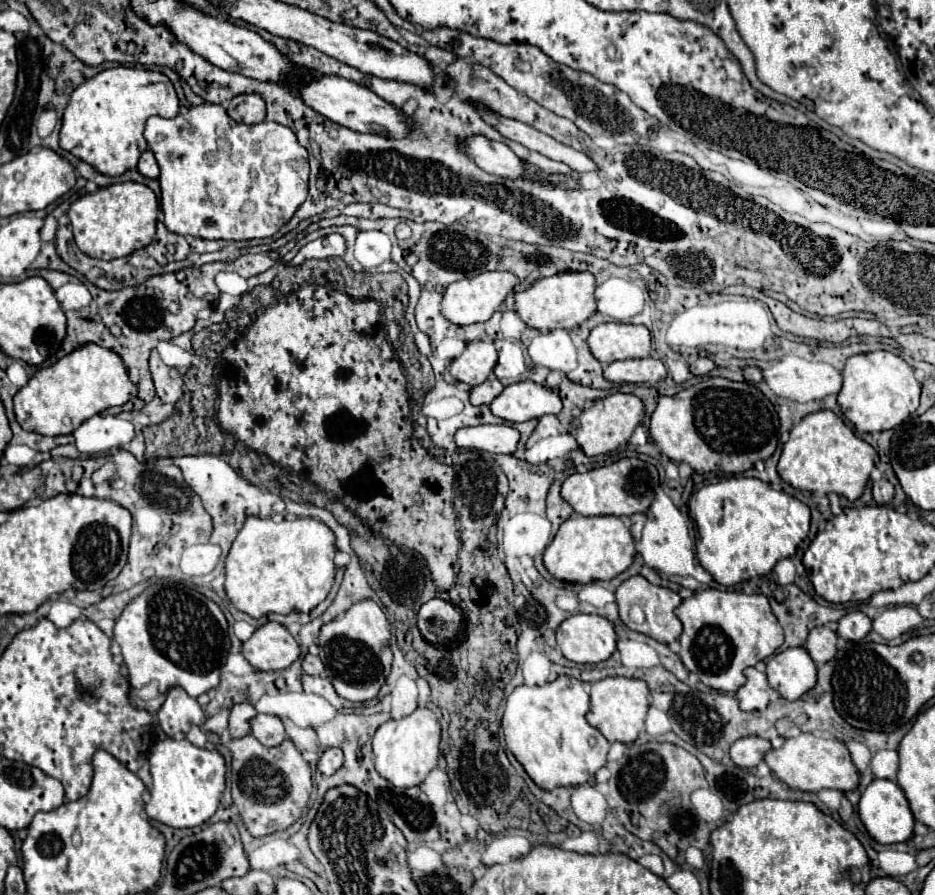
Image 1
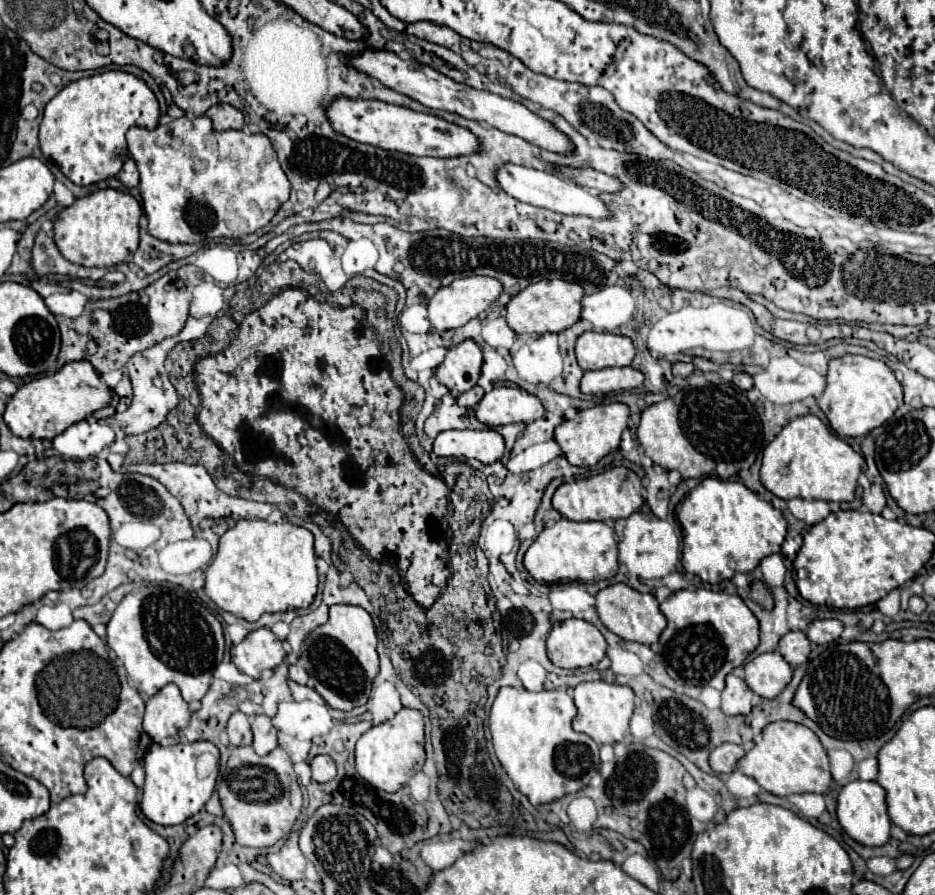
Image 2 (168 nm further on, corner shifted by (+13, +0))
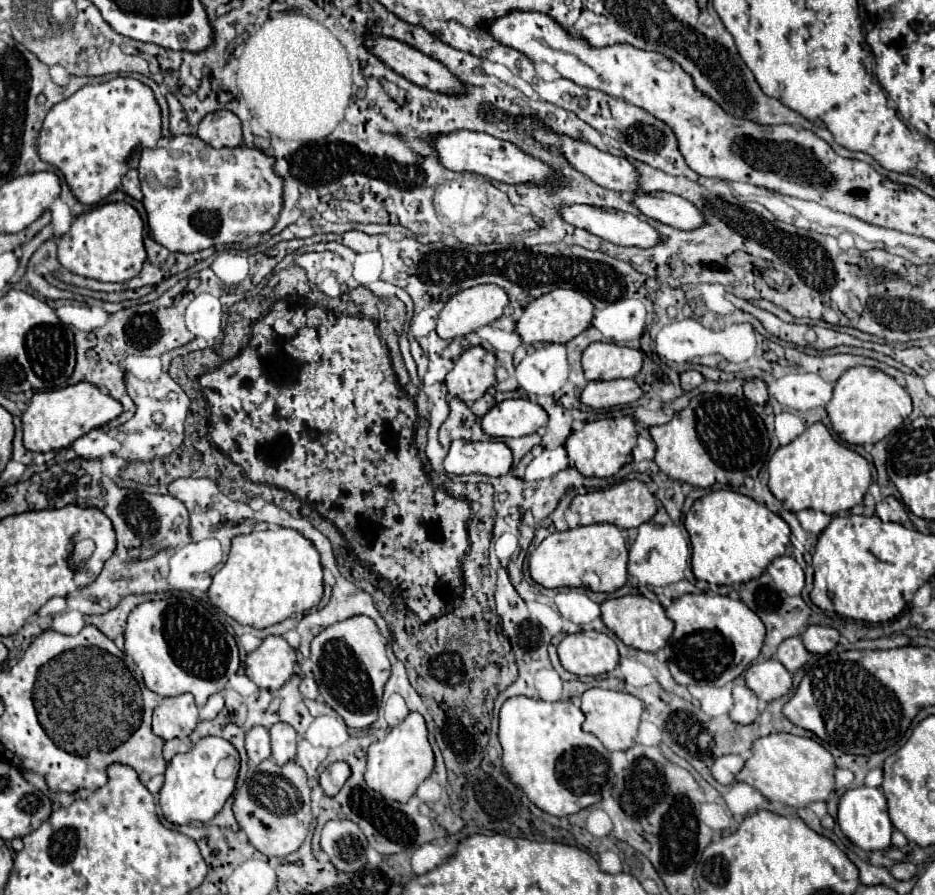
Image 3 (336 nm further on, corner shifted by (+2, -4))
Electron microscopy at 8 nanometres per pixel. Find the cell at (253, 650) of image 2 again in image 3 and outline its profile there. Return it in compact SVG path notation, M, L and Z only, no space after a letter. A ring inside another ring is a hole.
M267 636L255 652L247 654L245 672L259 688L279 690L295 674L295 650L281 636Z

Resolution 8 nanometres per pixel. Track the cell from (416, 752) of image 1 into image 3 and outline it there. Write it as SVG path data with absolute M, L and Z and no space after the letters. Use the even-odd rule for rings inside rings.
M411 712L399 726L395 726L385 740L373 742L367 750L367 772L365 772L365 782L367 786L381 794L387 800L397 800L397 802L407 802L417 786L429 778L433 772L435 760L433 760L433 750L427 740L427 726L425 720L419 712Z

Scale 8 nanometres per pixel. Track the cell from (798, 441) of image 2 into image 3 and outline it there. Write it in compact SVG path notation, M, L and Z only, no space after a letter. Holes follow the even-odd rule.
M815 422L813 426L809 426L801 436L797 436L787 446L777 448L775 454L771 456L767 468L769 468L769 482L767 482L769 490L783 504L785 510L795 512L795 514L801 510L807 510L807 508L819 510L829 516L851 510L853 506L863 504L863 496L871 486L871 464L857 452L853 452L853 450L845 448L841 442L837 442L821 422Z

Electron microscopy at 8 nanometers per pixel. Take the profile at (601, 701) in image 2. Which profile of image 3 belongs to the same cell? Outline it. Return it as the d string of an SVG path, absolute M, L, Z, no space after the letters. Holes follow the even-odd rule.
M591 688L581 696L581 710L585 714L583 730L595 734L609 752L629 750L635 744L639 718L643 712L643 702L627 692L613 692L603 688Z

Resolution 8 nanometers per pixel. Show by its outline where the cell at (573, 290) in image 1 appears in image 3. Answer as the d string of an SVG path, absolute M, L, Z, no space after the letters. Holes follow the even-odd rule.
M557 288L549 294L543 294L541 298L533 300L525 310L523 316L517 322L517 334L521 336L523 344L535 344L535 342L551 342L551 344L567 344L575 336L579 336L583 330L591 326L593 318L593 304L575 290Z

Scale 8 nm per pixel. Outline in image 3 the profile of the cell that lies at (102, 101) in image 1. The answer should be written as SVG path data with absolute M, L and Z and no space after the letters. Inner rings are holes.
M113 78L101 84L87 84L73 96L55 104L39 132L39 158L59 168L81 204L99 204L111 192L121 188L121 178L139 164L139 152L143 148L155 148L161 138L161 110L149 86L135 78Z

